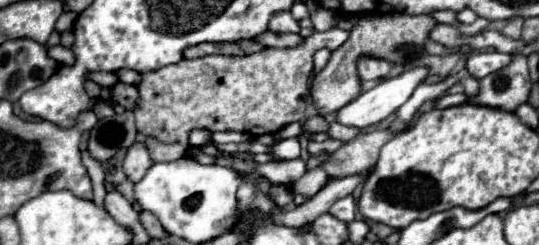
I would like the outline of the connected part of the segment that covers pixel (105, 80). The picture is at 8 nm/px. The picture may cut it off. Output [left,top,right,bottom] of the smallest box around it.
[87,72,119,88]

